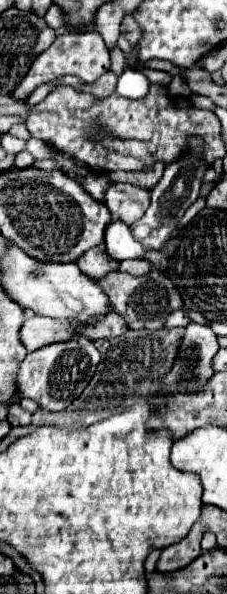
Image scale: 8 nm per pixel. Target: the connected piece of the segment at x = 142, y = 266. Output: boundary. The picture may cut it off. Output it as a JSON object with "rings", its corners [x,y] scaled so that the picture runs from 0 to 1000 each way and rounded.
{"rings":[[[581,436],[581,439],[529,439],[529,453],[520,456],[546,456],[546,460],[573,460],[573,463],[643,463],[652,456],[670,456],[670,443],[652,443],[643,436]]]}

